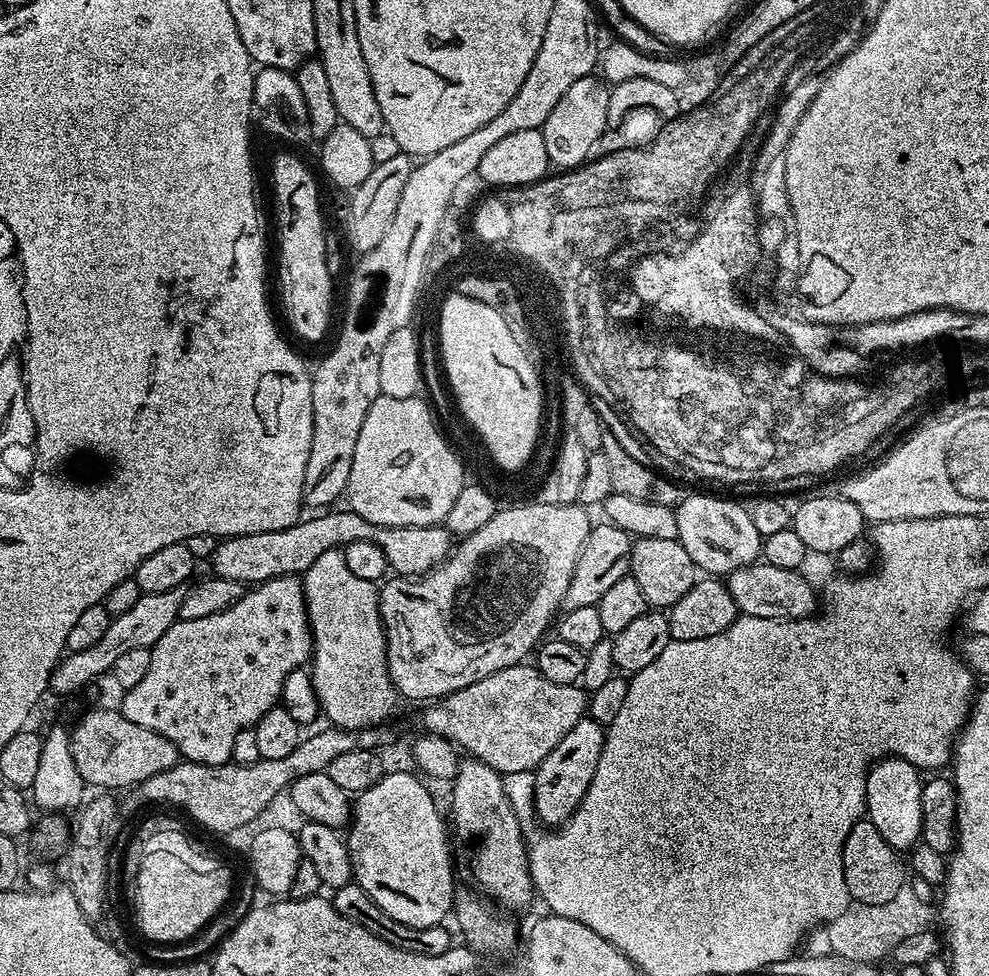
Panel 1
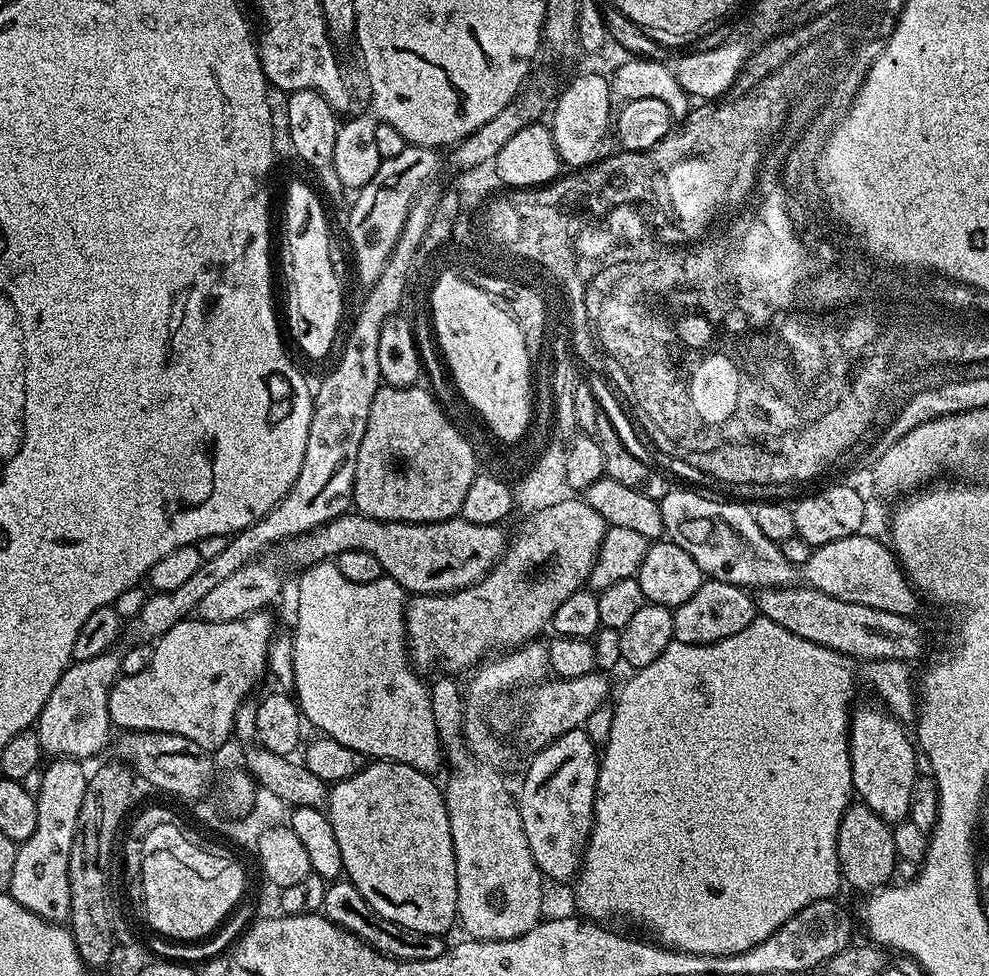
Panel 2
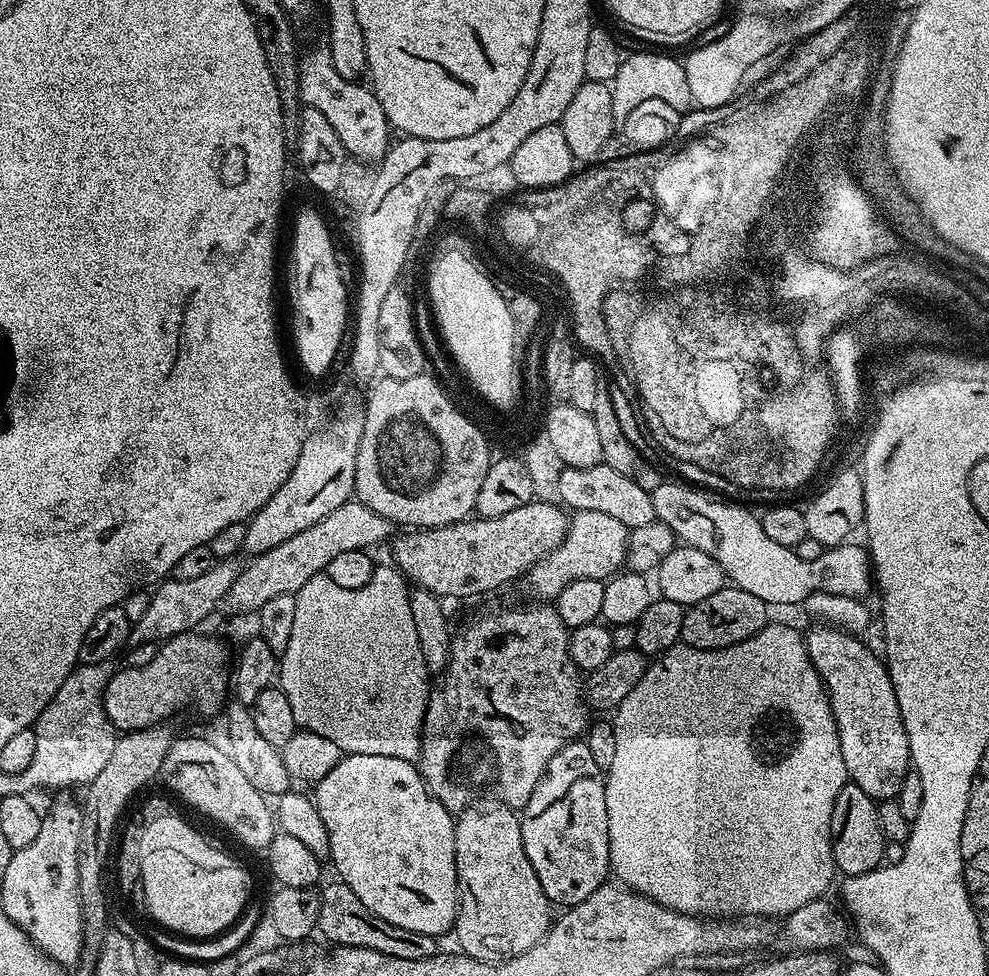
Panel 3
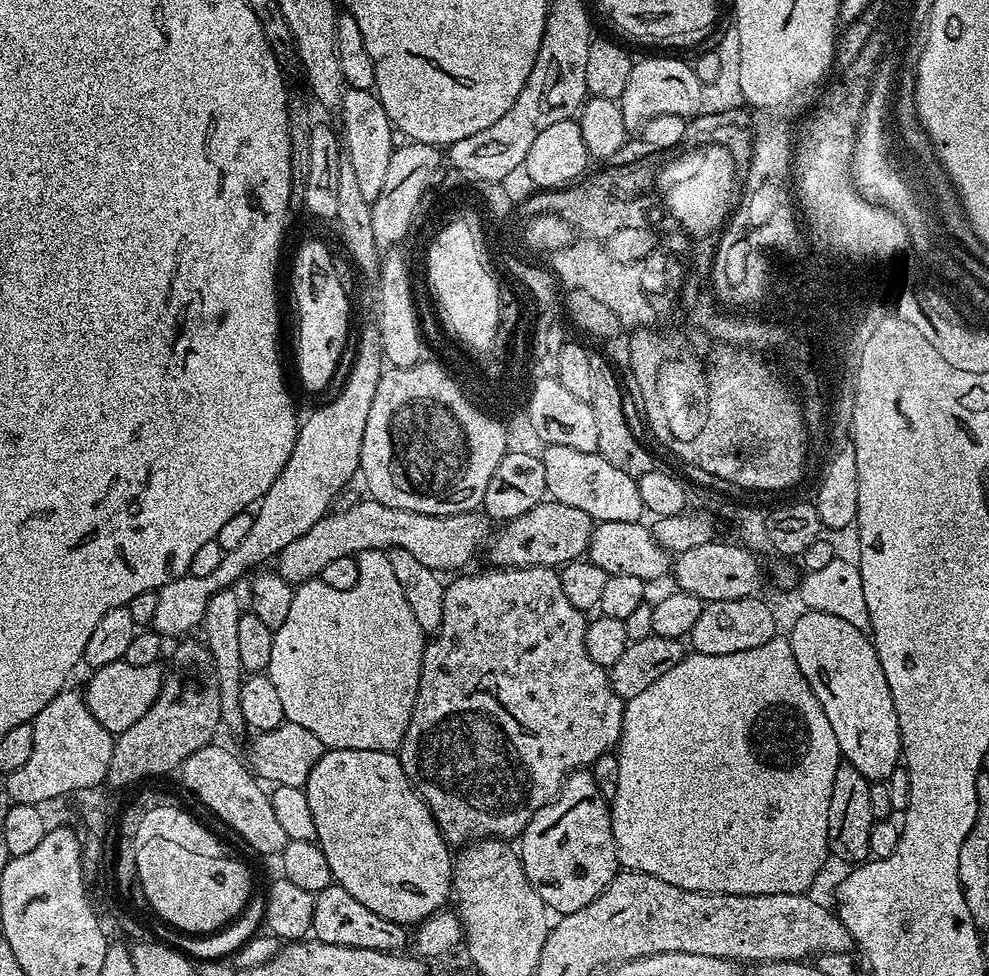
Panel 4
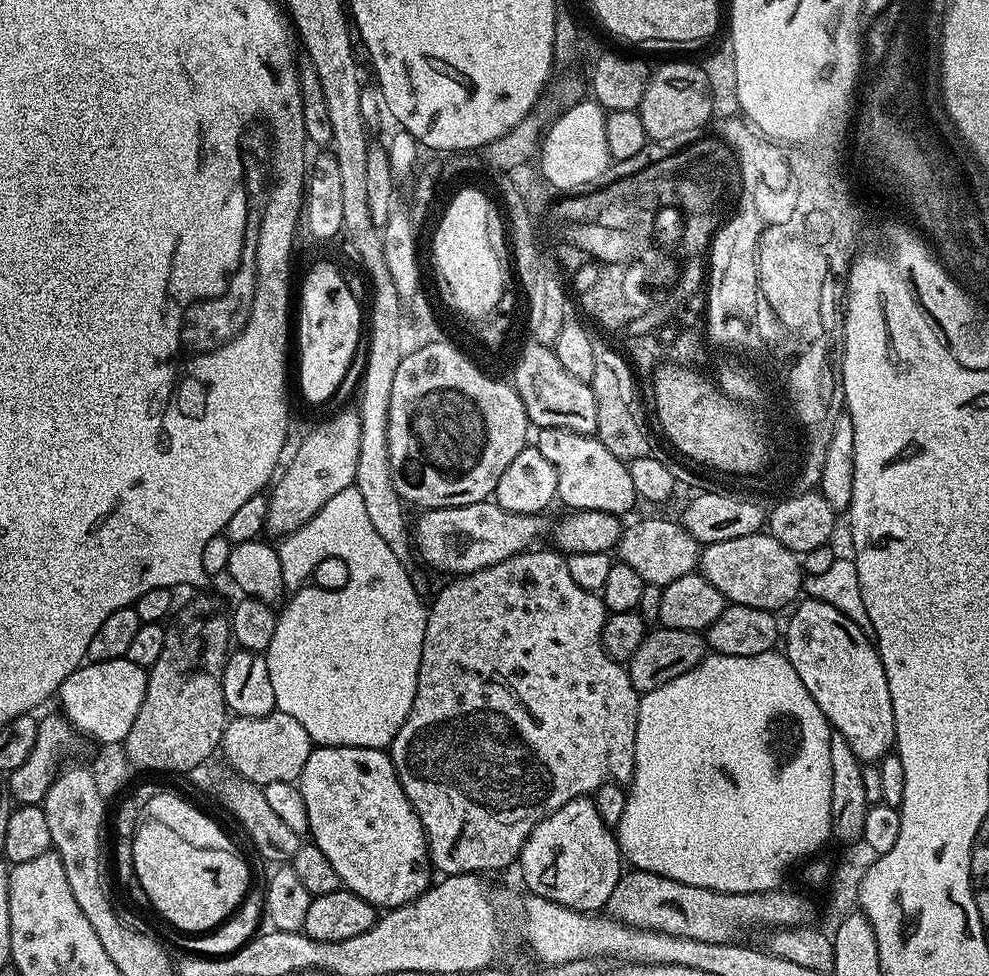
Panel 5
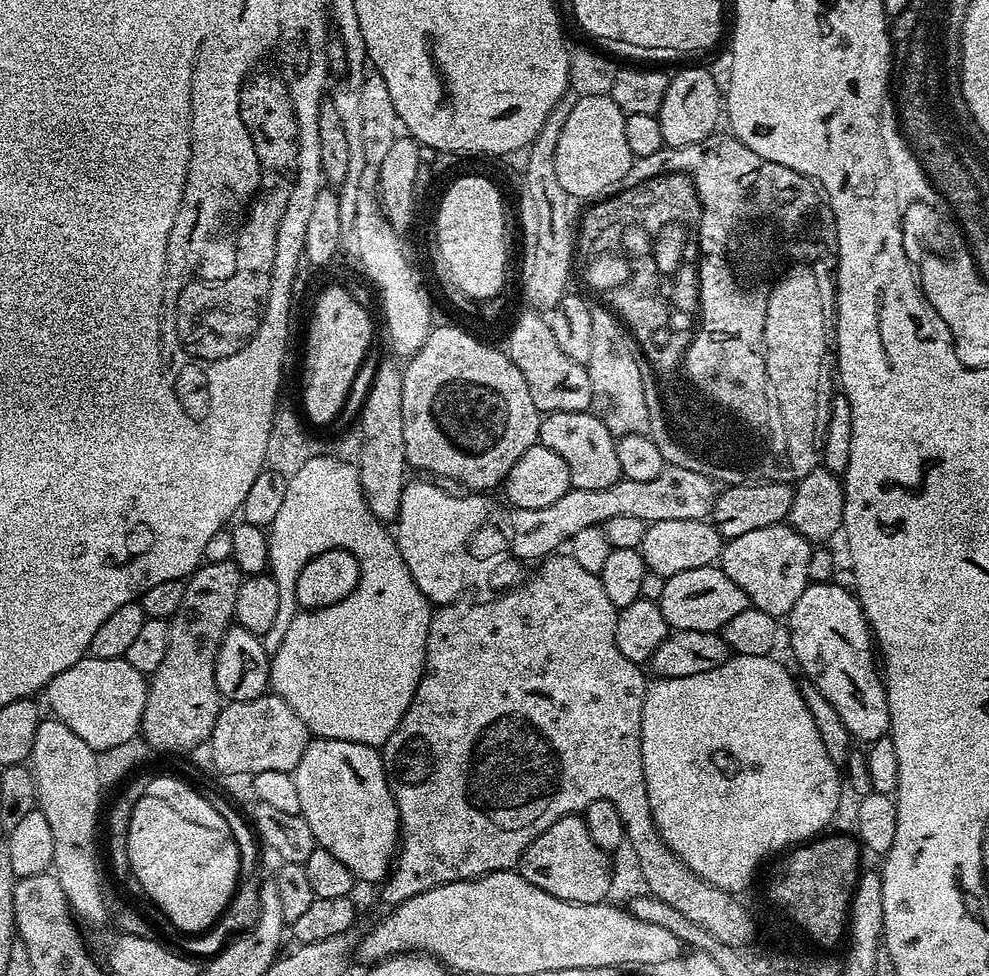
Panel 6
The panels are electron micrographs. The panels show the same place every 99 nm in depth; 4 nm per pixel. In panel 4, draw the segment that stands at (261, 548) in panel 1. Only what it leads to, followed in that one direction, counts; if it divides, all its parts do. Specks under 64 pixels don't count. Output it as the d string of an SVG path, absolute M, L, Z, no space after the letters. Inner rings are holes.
M545 498L540 501L538 506L534 506L526 514L518 518L507 521L504 528L495 533L492 548L492 564L498 568L533 568L542 566L543 568L559 569L561 566L570 563L571 560L581 559L588 551L588 543L592 540L592 530L594 521L590 514L578 510L578 506L566 506L562 502L551 498Z

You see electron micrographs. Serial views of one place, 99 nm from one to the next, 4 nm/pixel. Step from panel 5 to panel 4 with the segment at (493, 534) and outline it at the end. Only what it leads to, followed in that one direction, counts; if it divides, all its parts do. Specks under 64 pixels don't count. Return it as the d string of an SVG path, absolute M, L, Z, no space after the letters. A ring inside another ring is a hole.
M371 498L363 499L358 501L357 504L350 505L345 512L329 511L327 516L319 520L310 530L306 530L306 534L302 534L302 538L294 538L294 542L290 542L290 546L286 546L286 550L280 552L278 573L288 584L295 586L304 584L307 580L317 579L320 571L329 562L334 562L334 558L359 557L361 552L395 550L398 548L414 554L414 558L418 558L418 562L430 566L435 572L447 574L447 572L453 571L452 573L455 573L460 570L455 570L455 568L460 568L463 564L468 564L475 558L476 551L484 543L486 543L485 545L489 543L494 532L493 521L480 510L463 512L453 516L435 516L434 514L418 514L414 510L398 510Z

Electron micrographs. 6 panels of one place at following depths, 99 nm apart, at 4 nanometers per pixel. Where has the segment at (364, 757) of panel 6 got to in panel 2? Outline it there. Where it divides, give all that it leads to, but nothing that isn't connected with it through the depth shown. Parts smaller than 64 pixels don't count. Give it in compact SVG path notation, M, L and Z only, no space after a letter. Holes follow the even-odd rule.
M392 760L368 762L361 772L329 787L326 811L342 854L343 875L356 887L358 894L370 902L373 910L382 918L390 918L390 922L398 922L398 926L444 936L458 920L458 882L444 793L441 785L436 785L432 779L429 773Z

